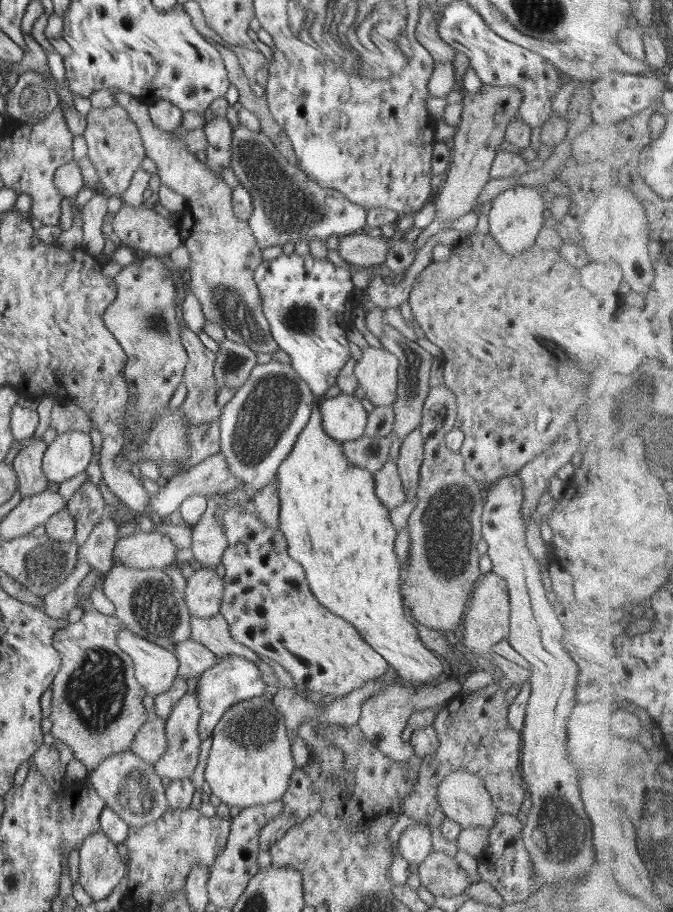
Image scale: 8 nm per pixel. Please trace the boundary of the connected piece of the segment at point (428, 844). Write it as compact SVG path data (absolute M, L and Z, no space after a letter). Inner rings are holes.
M410 825L399 838L399 853L409 864L419 865L433 851L431 838L429 827Z

